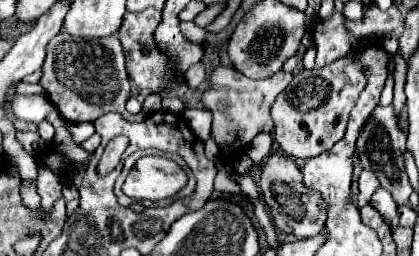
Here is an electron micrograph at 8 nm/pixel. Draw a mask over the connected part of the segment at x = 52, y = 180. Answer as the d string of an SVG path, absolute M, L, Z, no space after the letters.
M39 170L37 194L41 196L41 208L45 210L47 220L53 210L53 204L61 198L61 188L63 188L63 182L51 170Z

